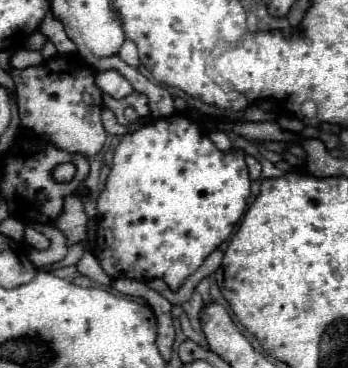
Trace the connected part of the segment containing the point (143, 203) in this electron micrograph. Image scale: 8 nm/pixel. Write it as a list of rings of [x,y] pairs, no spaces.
[[[173,115],[173,117],[163,117],[163,119],[155,119],[147,125],[143,125],[141,129],[125,135],[121,139],[121,143],[117,145],[115,149],[115,155],[113,155],[113,167],[111,167],[111,173],[107,177],[107,183],[105,183],[105,189],[103,193],[99,195],[97,199],[97,259],[101,263],[101,267],[105,269],[105,273],[109,277],[129,277],[129,279],[137,279],[137,281],[145,281],[145,277],[153,279],[153,277],[161,277],[173,291],[181,287],[181,283],[193,275],[201,263],[205,261],[205,257],[209,253],[213,253],[233,231],[235,223],[239,221],[239,217],[243,215],[245,207],[247,207],[247,199],[249,199],[249,173],[247,173],[247,165],[245,165],[245,153],[243,151],[237,151],[233,149],[231,153],[221,153],[213,141],[203,135],[201,127],[195,125],[189,117],[183,117],[183,115]]]

